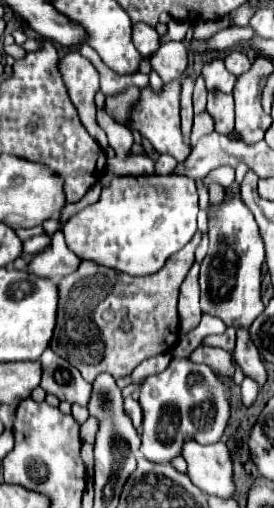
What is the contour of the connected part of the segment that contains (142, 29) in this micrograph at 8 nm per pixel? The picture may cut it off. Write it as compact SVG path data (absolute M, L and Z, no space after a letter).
M134 23L134 27L132 27L132 39L134 39L136 49L142 53L142 57L154 53L160 47L160 43L158 43L160 35L156 33L154 27L150 27L146 23Z

